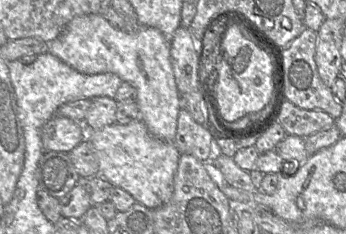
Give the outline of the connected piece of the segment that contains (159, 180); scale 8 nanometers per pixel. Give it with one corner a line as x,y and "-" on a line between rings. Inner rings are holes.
142,120
128,125
114,123
98,130
84,125
84,140
89,141
96,152
99,175
129,193
138,203
156,209
171,199
181,154
173,142
151,134

